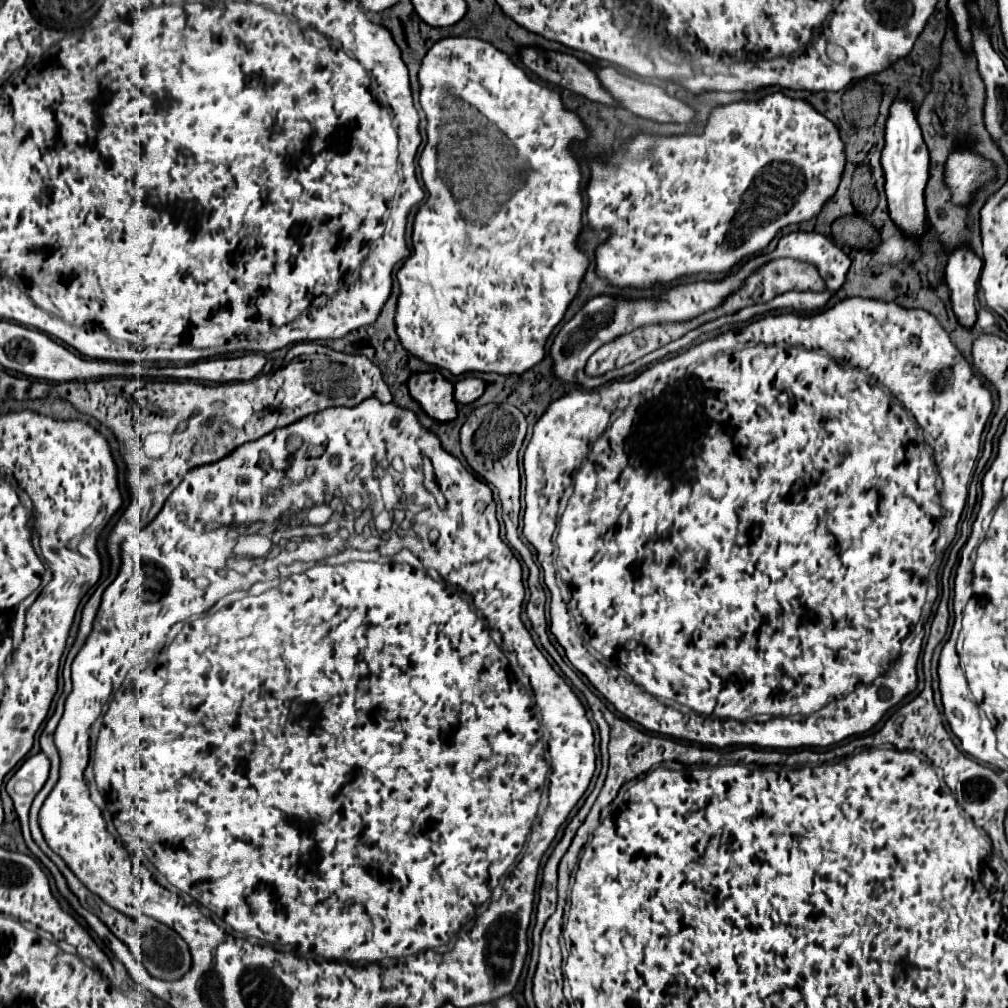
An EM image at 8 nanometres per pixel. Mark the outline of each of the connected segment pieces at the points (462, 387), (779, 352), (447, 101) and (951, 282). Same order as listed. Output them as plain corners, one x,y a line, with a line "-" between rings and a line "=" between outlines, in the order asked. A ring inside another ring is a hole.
467,376
455,382
455,400
459,404
471,404
473,400
477,400
485,390
485,382
475,378
475,376
=
847,298
829,310
815,314
783,312
768,315
751,322
743,330
728,330
717,338
695,345
685,354
657,362
632,380
613,381
593,391
574,389
569,396
551,402
537,420
523,458
527,480
523,536
537,550
537,560
543,566
545,584
551,592
551,632
565,648
569,662
589,678
589,682
615,706
617,712
641,724
645,730
669,738
715,748
757,746
787,750
811,746
825,748
849,736
865,734
891,706
901,702
903,696
913,692
917,686
915,666
923,636
913,640
917,634
909,634
909,630
917,624
925,602
925,582
935,560
933,544
939,534
939,520
943,518
941,530
951,542
967,500
967,484
979,456
981,432
991,410
991,392
975,376
935,316
925,310
905,310
893,302
883,304
865,298
-
925,444
931,446
931,452
-
937,472
943,480
941,500
935,488
-
573,476
575,492
561,516
555,550
551,538
557,528
557,506
563,492
571,486
-
573,620
579,628
573,628
-
587,646
597,648
611,662
595,658
-
659,700
685,704
697,714
683,714
-
755,714
791,716
794,720
747,720
=
441,38
437,40
431,50
425,54
419,70
421,94
419,102
427,114
427,144
421,152
419,166
421,178
429,192
425,204
419,206
413,222
413,252
403,262
401,270
397,272
399,280
399,302
397,302
397,334
401,344
427,364
437,368
445,368
451,374
463,372
497,372
497,374
521,374
541,362
545,354
545,340
551,330
561,322
569,302
575,298
579,290
579,282
589,266
587,256
583,256
575,248
577,232
581,230
581,212
583,212
583,198
581,198
581,172
577,164
577,156
571,150
575,140
587,138
587,130
577,118
577,114
563,108
561,98
557,92
549,90
533,82
523,68
519,68
507,54
493,48
489,42
475,40
475,38
=
957,248
955,252
951,252
945,268
945,282
949,286
951,306
957,320
965,328
973,328
977,322
975,292
981,266
981,258
977,258
969,248

